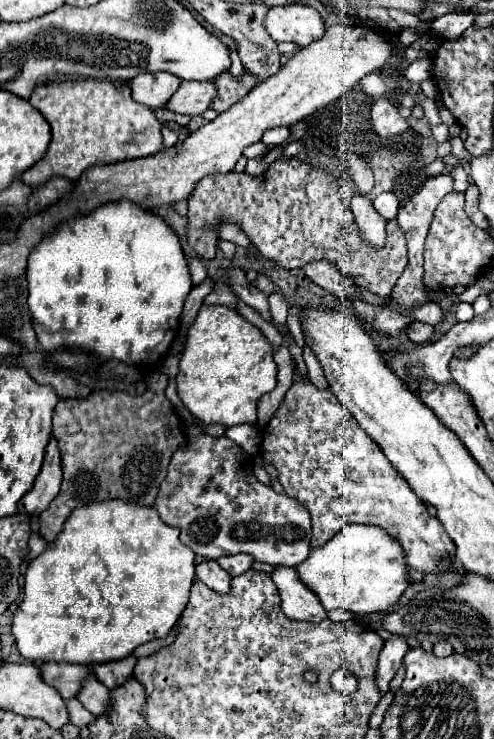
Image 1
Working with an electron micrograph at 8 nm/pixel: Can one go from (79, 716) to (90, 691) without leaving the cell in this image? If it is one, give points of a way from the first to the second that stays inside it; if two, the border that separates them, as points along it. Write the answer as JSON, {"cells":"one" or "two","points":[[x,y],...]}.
{"cells":"two","points":[[76,698],[91,714],[94,714],[95,716]]}

